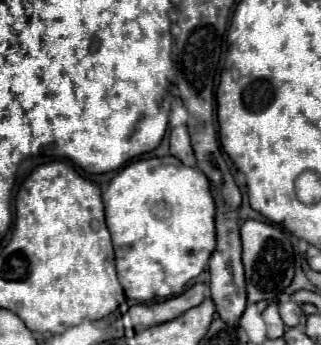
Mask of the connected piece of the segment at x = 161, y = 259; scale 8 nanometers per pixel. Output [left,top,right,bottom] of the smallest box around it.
[103,156,215,302]

